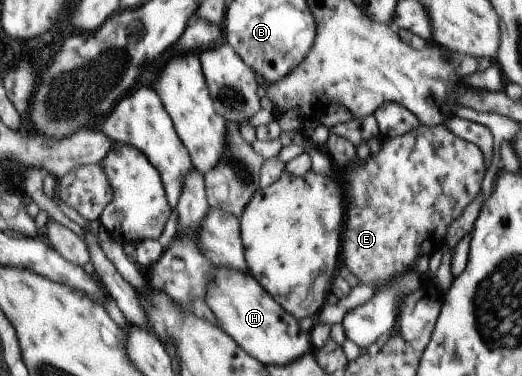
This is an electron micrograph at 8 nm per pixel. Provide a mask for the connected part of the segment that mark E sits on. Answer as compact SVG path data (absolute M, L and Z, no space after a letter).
M442 125L426 128L426 136L417 136L417 131L412 130L404 135L382 136L381 139L380 152L366 158L364 164L344 167L344 196L348 202L338 258L340 265L356 278L357 284L374 287L374 290L388 285L394 278L404 275L406 270L412 272L410 266L414 265L418 256L428 256L440 250L451 222L479 194L480 182L487 167L476 145L455 137Z

